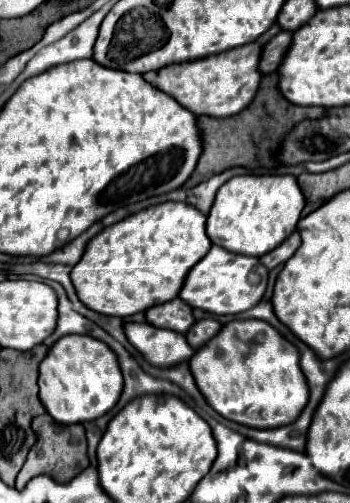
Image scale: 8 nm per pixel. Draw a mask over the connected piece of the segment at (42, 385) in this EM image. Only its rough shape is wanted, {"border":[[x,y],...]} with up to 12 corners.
{"border":[[59,338],[39,398],[59,424],[107,414],[123,376],[97,338]]}

